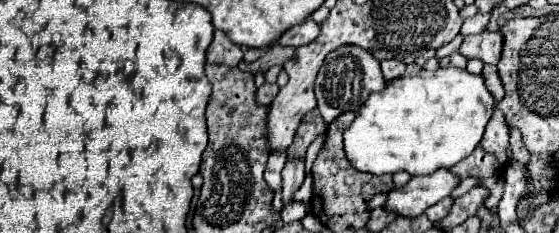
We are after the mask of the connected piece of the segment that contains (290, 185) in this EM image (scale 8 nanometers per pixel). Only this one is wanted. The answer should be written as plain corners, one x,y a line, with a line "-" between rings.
294,157
294,161
286,161
286,165
282,169
282,201
284,201
284,205
292,203
292,197
304,183
304,177
306,177
304,159

